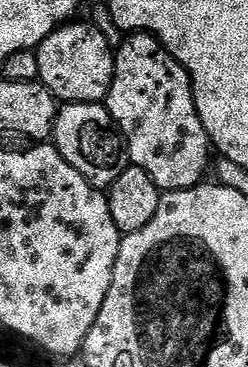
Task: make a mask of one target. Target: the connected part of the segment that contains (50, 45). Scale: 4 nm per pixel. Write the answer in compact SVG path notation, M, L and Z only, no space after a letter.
M65 23L37 45L39 82L56 96L60 103L100 103L107 98L114 79L116 55L106 39L104 29L92 25Z

